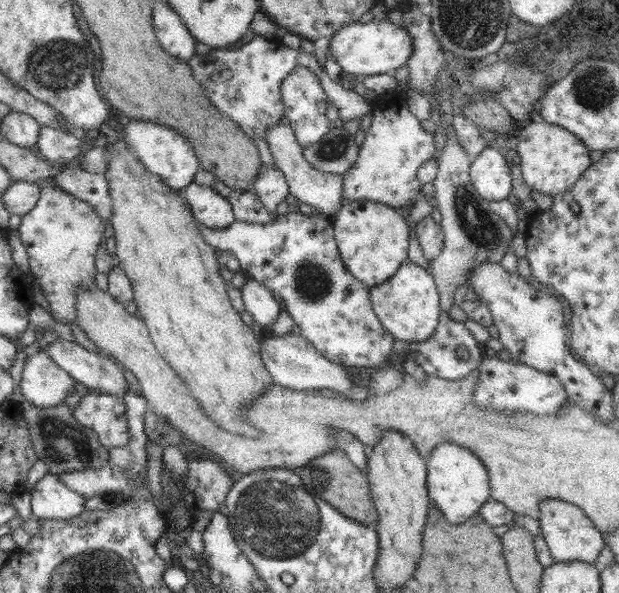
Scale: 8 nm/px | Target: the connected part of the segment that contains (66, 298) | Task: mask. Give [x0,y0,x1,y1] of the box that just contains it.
[17,182,108,325]

